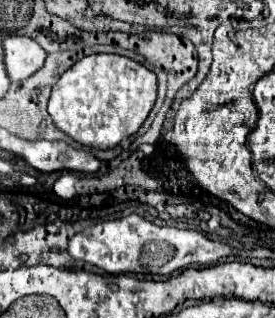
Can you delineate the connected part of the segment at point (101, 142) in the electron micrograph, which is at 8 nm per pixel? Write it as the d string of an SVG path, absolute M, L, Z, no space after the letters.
M93 54L75 62L53 86L49 114L59 130L83 146L109 150L135 134L157 98L157 76L139 62L117 54Z

